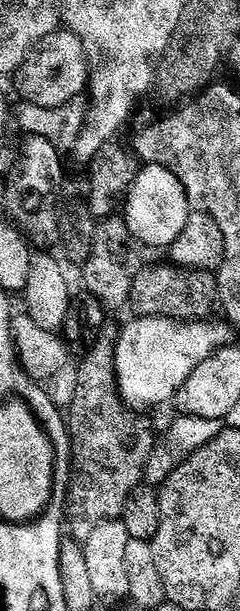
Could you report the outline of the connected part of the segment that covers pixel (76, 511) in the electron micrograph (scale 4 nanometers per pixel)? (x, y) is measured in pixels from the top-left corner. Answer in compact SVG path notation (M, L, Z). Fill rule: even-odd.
M113 334L99 335L97 345L79 362L82 364L78 367L78 384L74 387L74 404L70 407L70 415L68 411L70 429L68 446L72 452L68 519L71 524L74 522L75 529L81 533L102 522L121 520L124 505L128 505L128 497L132 497L135 489L143 486L146 466L152 457L156 442L153 425L148 420L142 419L146 417L131 413L118 393L118 378L114 375L115 342Z

